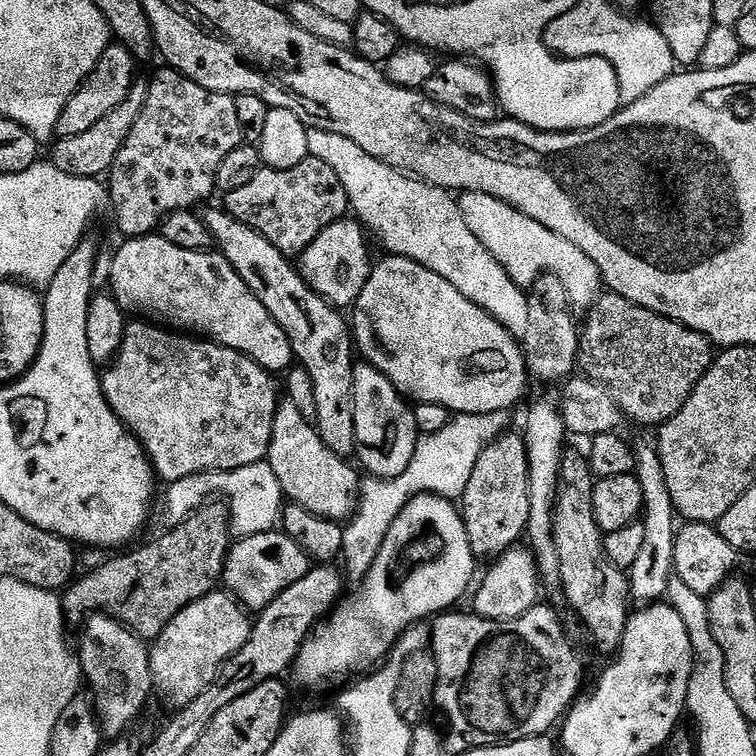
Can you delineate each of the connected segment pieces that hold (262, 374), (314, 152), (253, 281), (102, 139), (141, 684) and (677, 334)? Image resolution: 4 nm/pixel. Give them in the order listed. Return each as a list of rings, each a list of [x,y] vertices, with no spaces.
[[[152,322],[129,323],[115,360],[102,372],[106,402],[144,447],[145,456],[152,461],[153,472],[164,482],[261,463],[268,455],[274,434],[278,395],[272,380],[275,380],[273,373],[241,352]]]
[[[309,131],[308,155],[326,162],[326,166],[338,174],[346,189],[349,209],[353,213],[356,211],[355,219],[375,239],[376,236],[380,239],[385,253],[413,259],[426,270],[441,275],[470,302],[484,308],[486,314],[493,316],[509,334],[515,338],[524,337],[529,325],[525,289],[518,287],[488,253],[486,246],[474,238],[453,193],[391,168],[386,162],[366,154],[358,142],[338,134]]]
[[[223,207],[212,208],[203,213],[203,220],[212,235],[212,243],[221,256],[234,266],[238,278],[250,286],[254,298],[270,310],[274,322],[286,330],[295,363],[310,374],[314,382],[314,406],[316,407],[316,433],[334,450],[334,454],[345,458],[356,456],[356,435],[354,434],[354,357],[352,330],[347,319],[328,301],[321,298],[302,279],[297,265],[278,250],[270,246],[258,230],[250,230],[238,222]]]
[[[138,78],[133,84],[126,102],[122,106],[116,107],[106,118],[98,121],[98,126],[93,126],[91,130],[86,130],[83,134],[78,134],[74,138],[59,138],[51,145],[50,162],[62,174],[70,174],[78,178],[86,178],[89,182],[95,181],[95,176],[103,177],[111,172],[114,158],[118,158],[118,150],[130,138],[130,130],[134,130],[134,122],[138,122],[138,114],[142,114],[142,106],[146,106],[148,97],[148,80]]]
[[[111,614],[89,615],[83,621],[82,627],[84,627],[84,637],[80,640],[78,655],[80,666],[84,670],[87,691],[94,701],[94,707],[100,722],[100,731],[108,738],[123,736],[125,732],[135,725],[132,723],[139,718],[140,711],[143,710],[144,703],[148,700],[148,695],[151,697],[154,692],[150,658],[148,657],[149,645],[141,640],[129,625],[117,620]]]
[[[605,291],[601,294],[601,296],[596,299],[595,304],[587,309],[586,316],[588,316],[588,321],[585,322],[584,326],[582,324],[582,331],[579,333],[579,371],[583,373],[587,379],[603,387],[605,391],[608,392],[610,398],[613,399],[613,402],[620,408],[623,415],[627,417],[629,421],[632,419],[636,424],[653,424],[653,426],[659,426],[665,424],[674,414],[678,414],[682,410],[682,406],[686,406],[686,402],[690,398],[694,386],[698,386],[698,382],[708,373],[708,368],[714,359],[713,345],[705,338],[705,336],[698,334],[694,330],[690,330],[686,326],[682,326],[678,322],[674,322],[670,318],[654,314],[650,310],[646,310],[642,306],[638,306],[626,298],[622,298],[616,292]]]

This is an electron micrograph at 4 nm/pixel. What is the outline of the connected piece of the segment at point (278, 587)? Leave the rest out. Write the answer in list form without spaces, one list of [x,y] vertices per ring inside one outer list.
[[[283,530],[241,536],[229,547],[228,556],[224,559],[222,584],[244,605],[249,613],[259,614],[263,608],[270,606],[270,602],[274,602],[274,598],[278,598],[278,594],[282,594],[282,590],[294,586],[294,582],[298,582],[298,578],[306,578],[309,567],[310,561],[308,555],[302,550],[302,546],[298,546],[298,542],[294,542],[294,538],[290,538]]]

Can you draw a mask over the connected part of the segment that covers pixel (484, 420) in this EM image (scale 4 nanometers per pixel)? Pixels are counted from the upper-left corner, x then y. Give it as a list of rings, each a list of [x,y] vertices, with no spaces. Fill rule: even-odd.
[[[482,413],[480,415],[453,415],[438,434],[420,436],[414,457],[402,474],[394,479],[381,480],[368,476],[361,481],[357,511],[343,527],[343,550],[341,552],[344,574],[349,585],[363,585],[370,566],[386,538],[386,530],[416,496],[438,495],[444,499],[458,500],[463,497],[470,474],[473,473],[478,455],[486,446],[509,431],[509,413]]]

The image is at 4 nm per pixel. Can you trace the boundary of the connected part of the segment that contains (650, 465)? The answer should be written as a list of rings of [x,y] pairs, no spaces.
[[[651,443],[635,445],[634,448],[634,475],[642,486],[643,513],[642,513],[642,543],[639,553],[630,569],[628,569],[631,599],[640,606],[659,603],[668,592],[668,586],[673,579],[674,542],[678,531],[674,526],[676,511],[670,490],[660,469],[660,461],[656,449]]]

